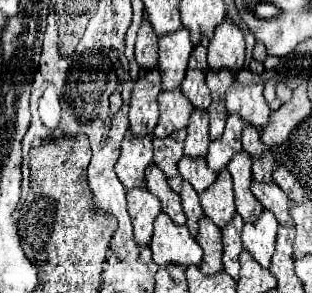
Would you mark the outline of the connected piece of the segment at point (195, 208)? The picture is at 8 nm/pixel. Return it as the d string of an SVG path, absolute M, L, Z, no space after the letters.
M183 181L179 197L181 197L181 203L183 203L183 211L187 215L187 227L189 227L191 235L195 237L197 235L197 221L203 215L203 209L201 209L201 203L199 203L199 197L197 197L197 191L187 181Z

